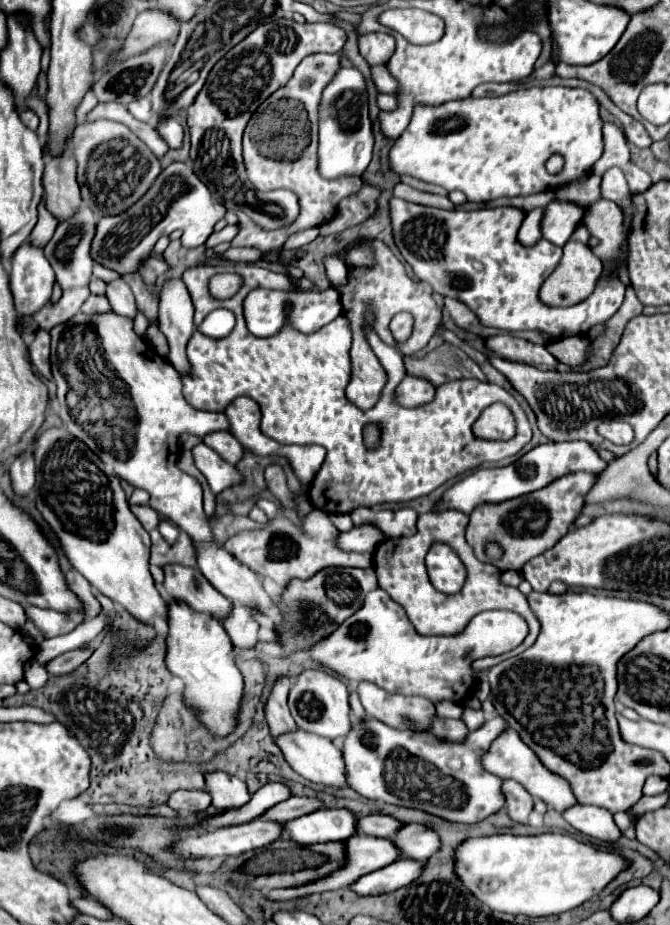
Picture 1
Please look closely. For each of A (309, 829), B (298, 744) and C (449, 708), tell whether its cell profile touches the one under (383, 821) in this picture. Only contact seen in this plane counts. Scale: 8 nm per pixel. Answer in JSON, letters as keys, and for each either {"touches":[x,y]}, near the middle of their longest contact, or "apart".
{"A":{"touches":[357,824]},"B":"apart","C":"apart"}

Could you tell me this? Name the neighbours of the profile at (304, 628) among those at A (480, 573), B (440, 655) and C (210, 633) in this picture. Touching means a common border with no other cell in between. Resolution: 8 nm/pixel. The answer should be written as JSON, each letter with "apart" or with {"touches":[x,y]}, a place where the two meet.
{"A":{"touches":[376,575]},"B":{"touches":[345,620]},"C":"apart"}

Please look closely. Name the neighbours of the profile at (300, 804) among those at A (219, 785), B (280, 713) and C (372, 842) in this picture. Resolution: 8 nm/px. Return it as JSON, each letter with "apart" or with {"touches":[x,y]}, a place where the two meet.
{"A":"apart","B":"apart","C":"apart"}

